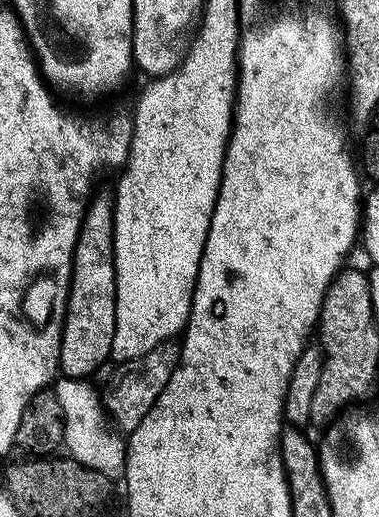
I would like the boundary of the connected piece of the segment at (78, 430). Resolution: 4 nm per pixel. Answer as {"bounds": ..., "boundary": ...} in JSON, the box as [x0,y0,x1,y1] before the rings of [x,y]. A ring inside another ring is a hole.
{"bounds":[53,376,127,481],"boundary":[[[60,376],[53,385],[64,415],[64,448],[74,461],[99,472],[110,481],[125,474],[127,448],[124,438],[109,424],[100,392],[84,378]]]}

